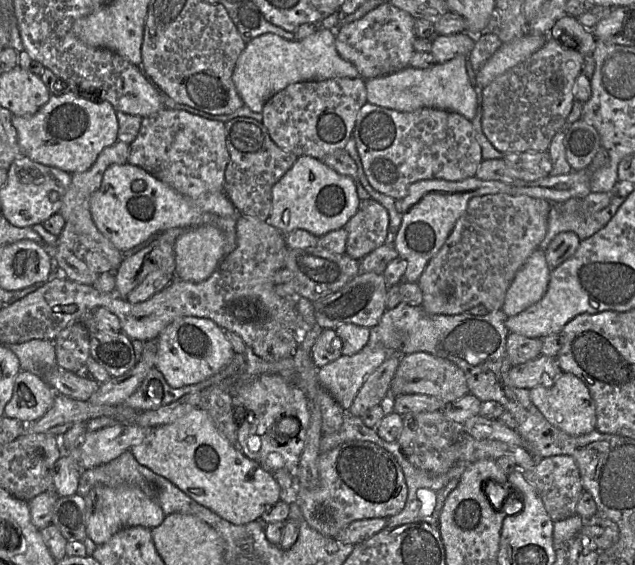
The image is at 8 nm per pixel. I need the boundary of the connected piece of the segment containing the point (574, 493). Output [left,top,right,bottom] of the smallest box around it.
[524,455,584,522]

